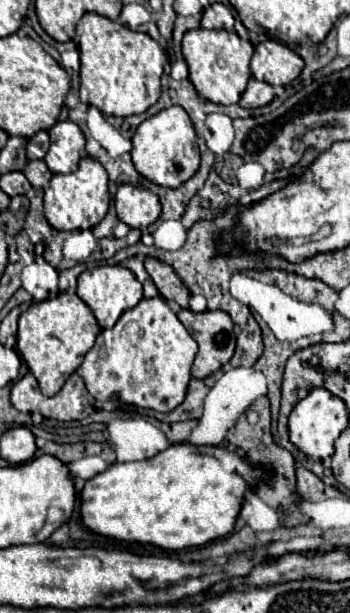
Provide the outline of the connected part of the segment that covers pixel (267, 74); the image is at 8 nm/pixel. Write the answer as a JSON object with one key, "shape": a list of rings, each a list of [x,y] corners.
{"shape":[[[267,39],[255,47],[251,73],[257,81],[265,81],[269,85],[287,85],[299,77],[301,69],[303,59],[275,39]]]}

